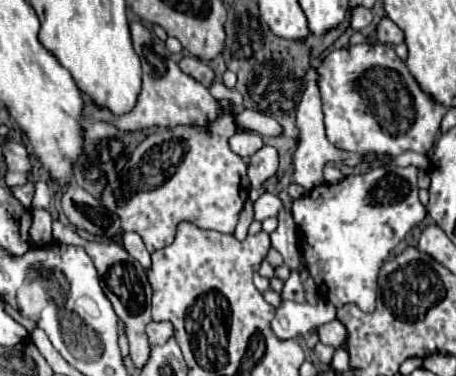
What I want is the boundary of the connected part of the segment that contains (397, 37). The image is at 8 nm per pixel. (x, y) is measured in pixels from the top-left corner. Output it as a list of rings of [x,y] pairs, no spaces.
[[[384,16],[384,18],[380,20],[380,24],[378,24],[378,40],[380,40],[382,44],[392,44],[392,46],[396,46],[396,44],[404,42],[404,34],[402,34],[402,30],[400,30],[388,16]]]

